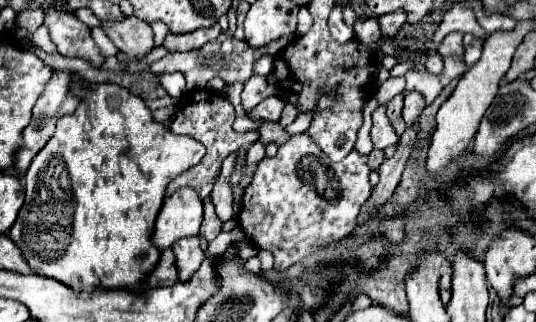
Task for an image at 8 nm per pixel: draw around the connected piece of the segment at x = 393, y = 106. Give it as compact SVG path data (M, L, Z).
M403 93L395 95L395 97L387 103L387 117L389 117L393 129L397 131L397 135L403 135L403 131L407 129L403 117L401 117L401 109L403 109Z

